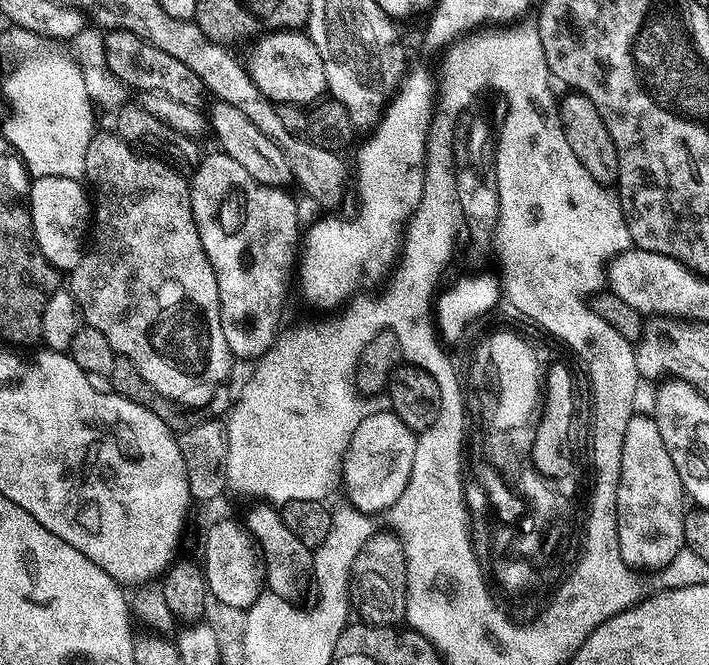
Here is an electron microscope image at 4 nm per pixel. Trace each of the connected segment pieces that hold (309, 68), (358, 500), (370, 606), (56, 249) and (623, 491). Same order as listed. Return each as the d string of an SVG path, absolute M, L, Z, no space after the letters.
M277 30L265 32L255 41L257 43L252 48L252 53L246 59L246 69L254 86L272 101L273 104L298 104L301 106L311 106L321 99L328 92L326 82L326 66L322 66L322 54L318 54L318 46L308 37L304 30Z
M369 411L358 430L354 430L354 438L350 438L350 446L344 455L342 492L344 488L347 503L365 514L387 513L392 509L410 482L417 439L417 433L410 431L395 411Z
M373 531L372 537L358 550L358 558L354 558L352 567L352 582L350 585L350 600L361 612L363 619L370 624L396 626L408 615L408 562L404 553L404 543L400 541L395 531Z
M40 176L31 181L28 209L32 215L32 235L36 237L36 242L49 263L57 270L77 268L86 248L86 233L90 228L89 189L74 178Z
M633 414L630 426L626 426L626 442L622 442L622 474L618 478L618 500L616 517L618 518L618 546L622 558L629 566L637 570L655 570L666 566L684 547L684 513L686 511L686 493L674 462L666 451L666 442L662 442L662 433L658 430L651 415Z

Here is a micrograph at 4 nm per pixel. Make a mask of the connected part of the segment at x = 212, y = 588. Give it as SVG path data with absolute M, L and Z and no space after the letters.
M220 520L208 528L204 536L204 576L212 576L216 584L208 584L211 599L228 608L246 610L258 599L265 587L264 570L258 549L243 527L232 520Z

